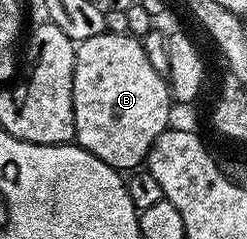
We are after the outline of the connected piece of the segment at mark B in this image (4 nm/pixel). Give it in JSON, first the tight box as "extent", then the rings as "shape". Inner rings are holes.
{"extent":[73,31,171,170],"shape":[[[109,31],[76,45],[73,109],[76,143],[118,170],[137,170],[149,159],[155,141],[168,129],[171,89],[151,66],[138,37]]]}

